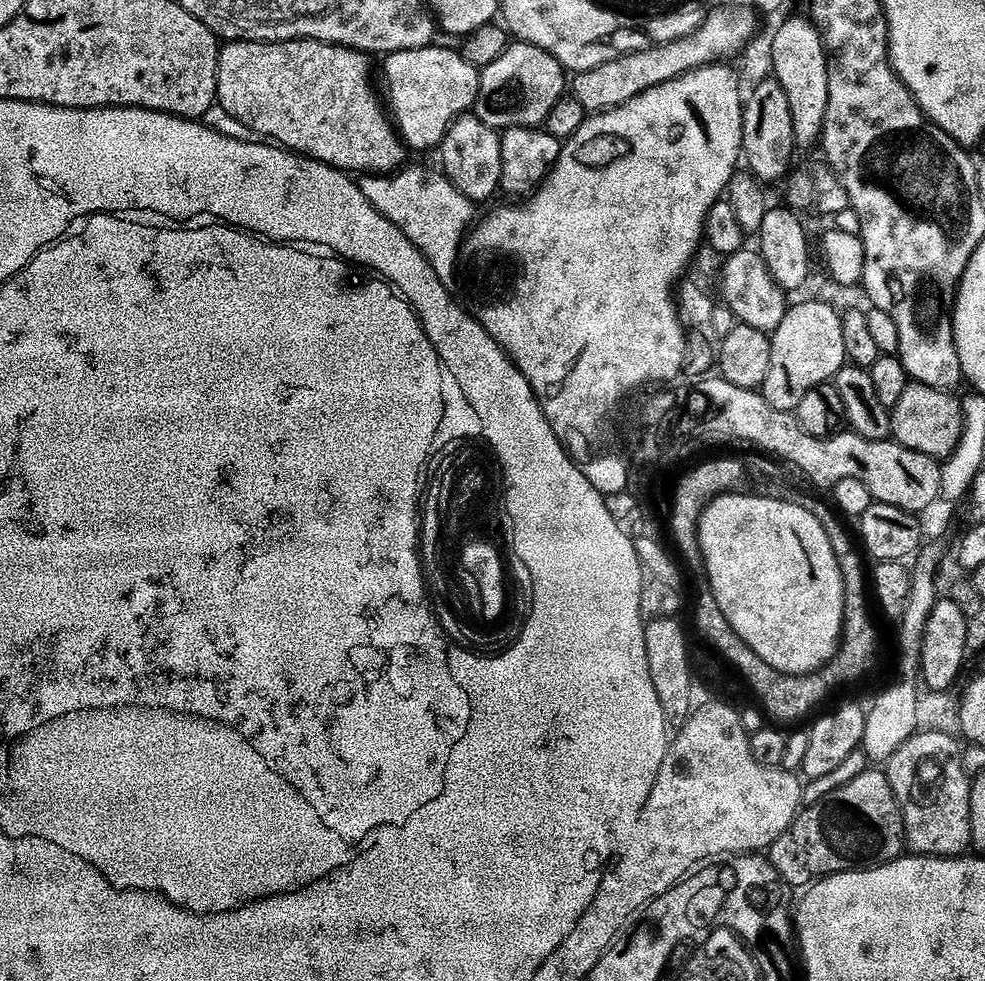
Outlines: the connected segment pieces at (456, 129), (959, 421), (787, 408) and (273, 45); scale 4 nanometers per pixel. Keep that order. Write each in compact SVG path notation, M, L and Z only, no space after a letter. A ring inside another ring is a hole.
M474 114L459 116L440 143L438 155L444 163L442 172L450 183L465 196L466 199L479 202L488 200L495 192L501 191L503 182L501 133L497 129L486 126Z
M909 383L896 406L891 409L892 436L895 443L927 456L950 457L963 436L965 418L965 405L960 400L956 401L952 395L951 391Z
M816 300L802 302L785 311L783 322L771 337L771 366L769 376L762 387L762 395L776 410L793 413L809 393L817 391L824 382L835 379L837 373L847 365L845 330L841 313L830 305Z
M234 40L220 50L216 98L225 114L233 116L242 127L289 152L311 156L349 174L392 174L405 163L406 148L393 121L384 117L376 101L368 60L365 53L338 44L323 44L320 40Z

